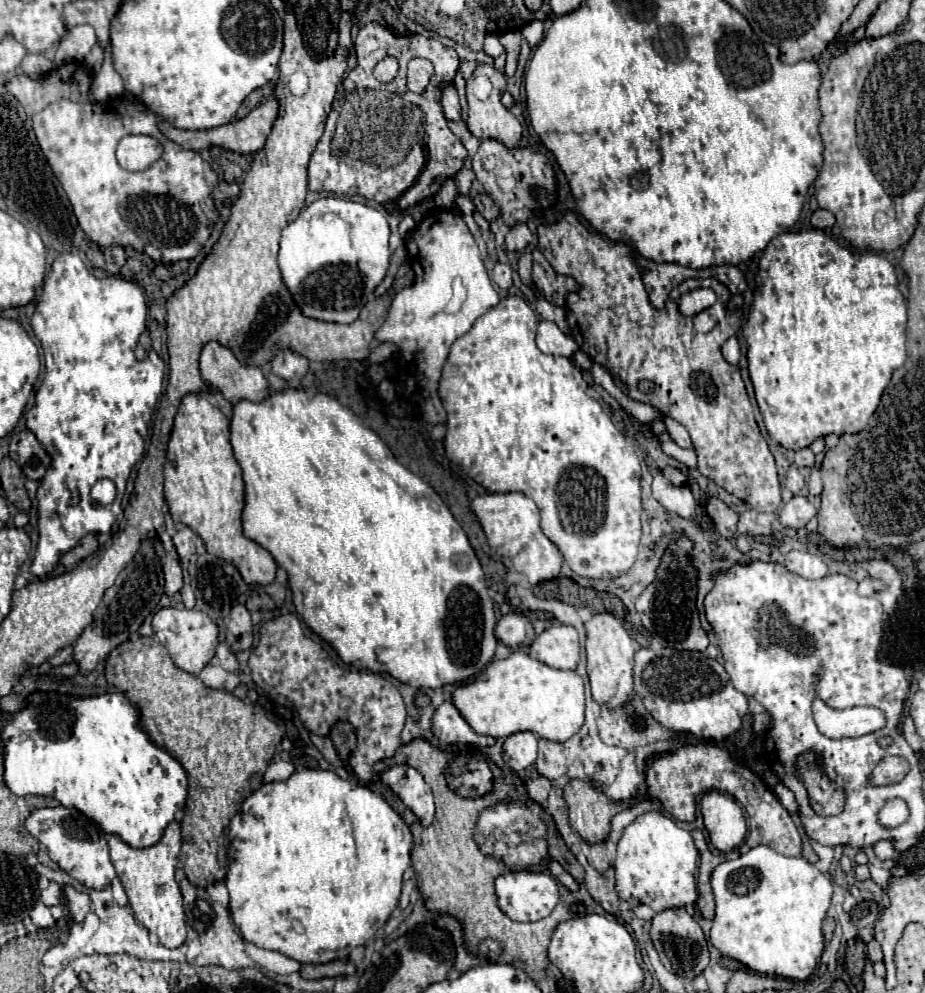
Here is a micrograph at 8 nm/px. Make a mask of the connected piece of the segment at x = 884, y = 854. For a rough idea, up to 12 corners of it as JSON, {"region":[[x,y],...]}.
{"region":[[888,840],[874,844],[880,860],[896,860],[898,856]]}

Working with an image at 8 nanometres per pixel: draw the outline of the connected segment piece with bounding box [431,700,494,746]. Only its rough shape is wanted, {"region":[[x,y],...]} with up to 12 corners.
{"region":[[452,700],[440,704],[431,720],[444,744],[490,746],[494,738],[476,734]]}

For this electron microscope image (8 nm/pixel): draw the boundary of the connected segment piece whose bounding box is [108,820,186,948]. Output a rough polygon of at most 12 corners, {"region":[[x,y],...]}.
{"region":[[180,824],[132,848],[108,836],[134,916],[166,948],[186,940],[174,880]]}

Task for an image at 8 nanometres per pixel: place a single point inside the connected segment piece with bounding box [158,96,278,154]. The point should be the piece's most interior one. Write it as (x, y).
(248, 135)

